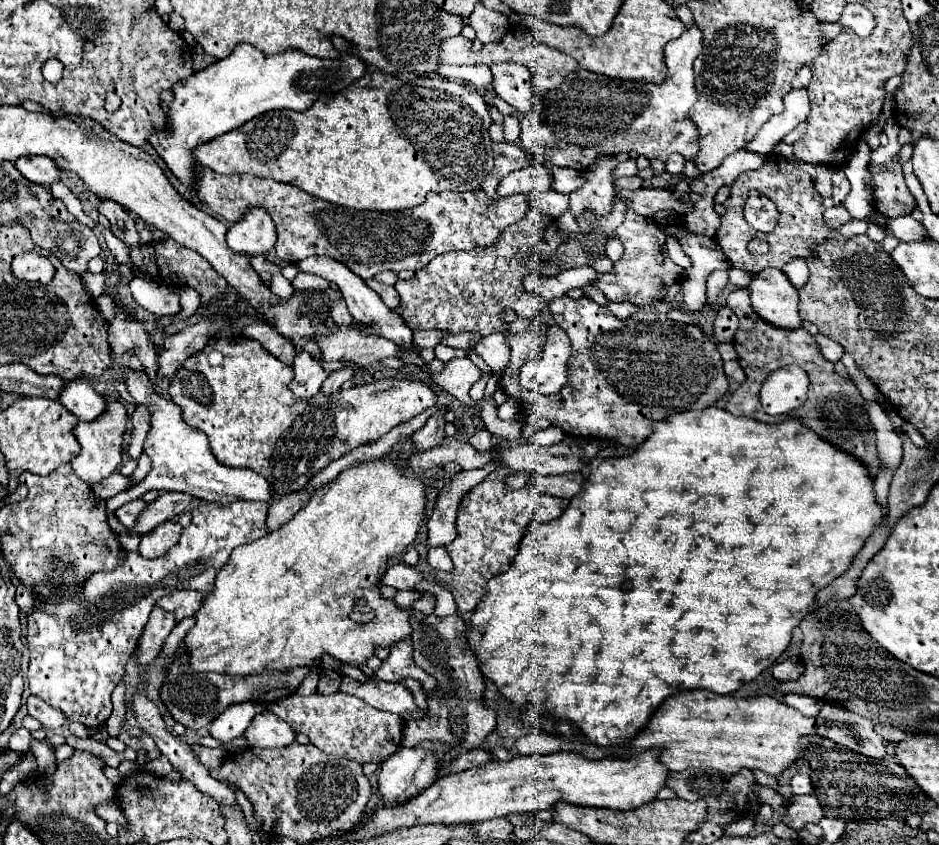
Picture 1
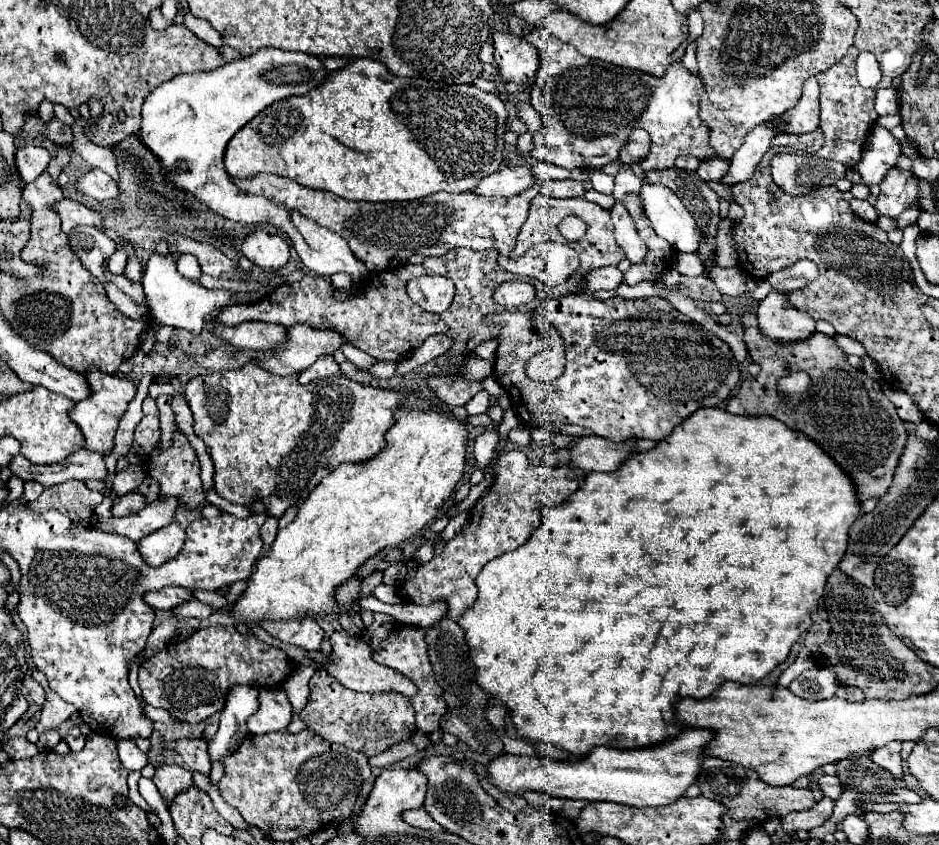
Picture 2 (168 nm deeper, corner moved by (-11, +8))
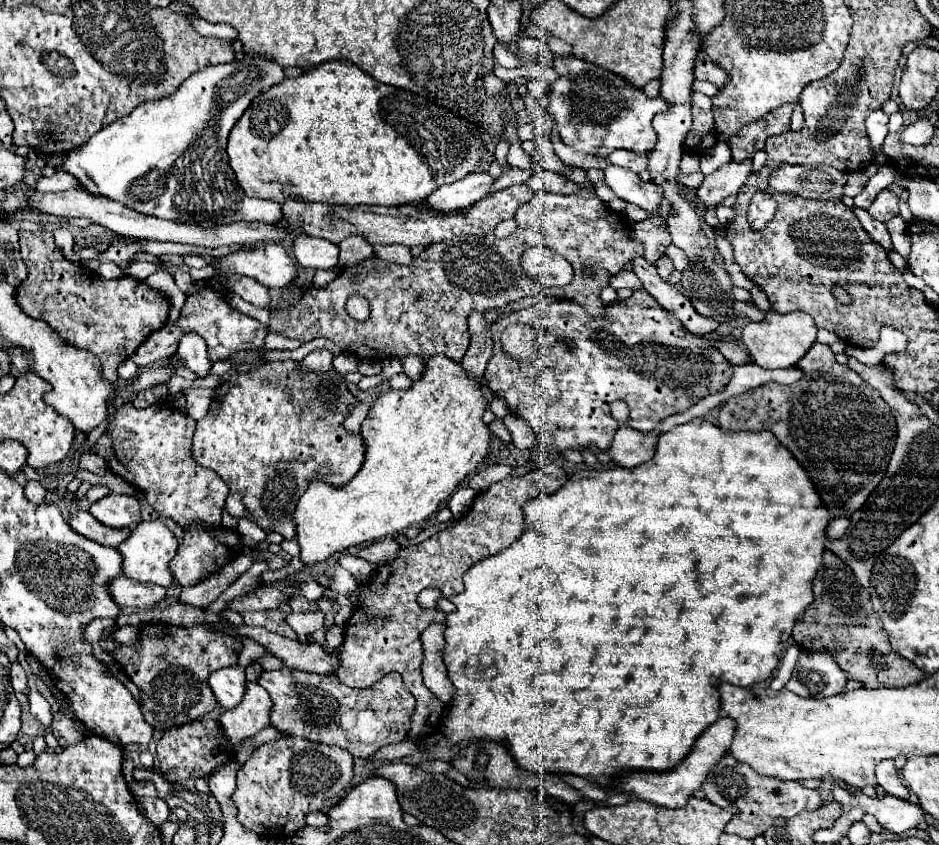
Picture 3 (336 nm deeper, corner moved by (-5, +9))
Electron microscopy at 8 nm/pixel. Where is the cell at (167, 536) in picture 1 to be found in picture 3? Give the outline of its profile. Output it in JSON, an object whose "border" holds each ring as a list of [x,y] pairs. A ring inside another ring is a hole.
{"border":[[[161,520],[139,522],[131,530],[129,538],[117,546],[117,550],[123,556],[123,574],[127,578],[139,580],[139,582],[153,582],[153,584],[159,584],[163,588],[173,586],[173,576],[169,572],[169,562],[173,560],[173,556],[177,552],[177,540],[175,540],[173,532]]]}

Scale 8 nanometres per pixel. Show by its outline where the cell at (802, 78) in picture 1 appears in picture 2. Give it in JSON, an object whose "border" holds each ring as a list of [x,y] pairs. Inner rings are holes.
{"border":[[[809,77],[805,87],[803,87],[803,95],[797,107],[793,107],[791,111],[787,111],[783,115],[789,123],[785,127],[787,133],[811,133],[819,127],[819,83],[817,77]]]}

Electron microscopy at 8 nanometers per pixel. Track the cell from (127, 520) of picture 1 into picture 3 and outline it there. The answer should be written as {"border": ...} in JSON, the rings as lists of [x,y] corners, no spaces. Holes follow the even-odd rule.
{"border":[[[107,494],[89,508],[93,518],[109,528],[131,528],[141,522],[141,510],[135,496]]]}

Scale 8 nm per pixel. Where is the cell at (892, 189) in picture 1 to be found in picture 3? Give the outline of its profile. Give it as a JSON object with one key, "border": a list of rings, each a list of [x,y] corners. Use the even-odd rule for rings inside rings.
{"border":[[[883,190],[883,192],[877,194],[875,202],[869,206],[867,212],[869,212],[875,220],[879,220],[879,222],[889,222],[893,216],[899,214],[897,202],[899,202],[899,196],[897,196],[897,194],[893,194],[893,192],[889,192],[889,190]]]}

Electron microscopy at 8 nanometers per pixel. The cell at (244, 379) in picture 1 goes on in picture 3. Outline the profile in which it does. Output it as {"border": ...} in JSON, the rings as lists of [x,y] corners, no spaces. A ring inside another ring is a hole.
{"border":[[[295,360],[267,362],[249,374],[229,376],[217,386],[217,396],[207,416],[197,422],[193,436],[195,460],[217,472],[229,484],[225,510],[233,518],[249,518],[265,528],[265,532],[277,532],[285,540],[295,538],[293,514],[307,486],[313,480],[321,480],[341,488],[357,474],[365,460],[361,436],[347,434],[341,426],[347,410],[357,404],[357,398],[337,372],[305,372]]]}

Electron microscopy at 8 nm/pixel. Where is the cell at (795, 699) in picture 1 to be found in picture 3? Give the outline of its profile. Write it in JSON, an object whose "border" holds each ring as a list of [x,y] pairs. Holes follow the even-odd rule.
{"border":[[[801,652],[787,690],[803,698],[829,698],[843,692],[847,674],[827,652]]]}

